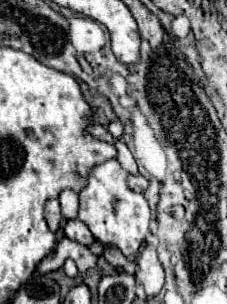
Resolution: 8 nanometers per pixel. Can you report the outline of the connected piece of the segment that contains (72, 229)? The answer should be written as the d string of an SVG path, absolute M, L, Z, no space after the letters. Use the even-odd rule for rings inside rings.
M78 218L74 220L66 220L64 224L64 234L70 238L70 240L76 240L80 244L86 244L90 246L94 240L92 240L92 234L88 232L88 226L84 222L80 222Z

